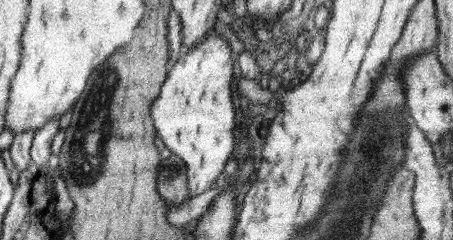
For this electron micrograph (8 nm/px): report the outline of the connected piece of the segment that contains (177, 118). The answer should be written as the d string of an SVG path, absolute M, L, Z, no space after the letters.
M214 28L194 48L181 53L176 64L167 72L158 98L151 104L151 117L159 144L162 149L169 148L171 154L175 154L186 165L190 198L215 186L215 180L224 172L235 149L236 110L232 103L234 61L230 54L232 51L229 42Z

